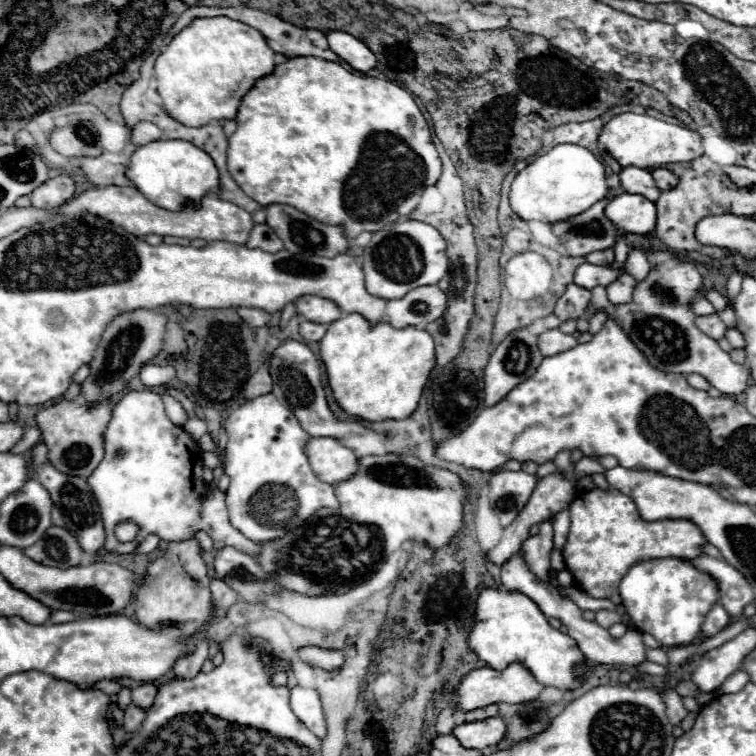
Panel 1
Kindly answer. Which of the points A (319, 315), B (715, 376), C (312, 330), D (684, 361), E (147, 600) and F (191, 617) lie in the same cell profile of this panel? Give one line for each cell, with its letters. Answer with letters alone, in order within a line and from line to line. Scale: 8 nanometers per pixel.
A
B D
C
E F

